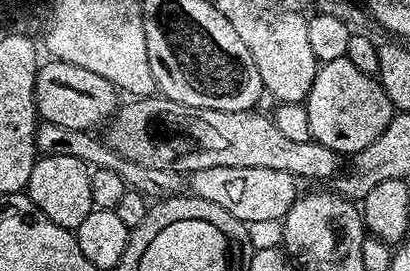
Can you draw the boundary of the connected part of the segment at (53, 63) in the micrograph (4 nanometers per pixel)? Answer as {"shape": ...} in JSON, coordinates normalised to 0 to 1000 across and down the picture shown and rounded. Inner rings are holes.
{"shape":[[[124,218],[85,266],[85,406],[102,450],[222,483],[232,469],[249,472],[293,380],[295,351],[278,314],[256,299],[256,284],[237,284],[237,269],[217,269],[217,255],[198,255],[198,240]]]}

